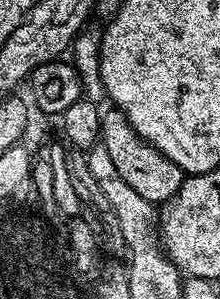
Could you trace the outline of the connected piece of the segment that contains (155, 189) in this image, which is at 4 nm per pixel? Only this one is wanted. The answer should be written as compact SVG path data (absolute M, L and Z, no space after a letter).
M114 107L108 108L108 110L103 113L99 135L105 151L109 151L109 159L113 159L113 167L117 167L117 175L121 175L121 179L125 179L125 183L129 183L129 187L133 187L133 191L137 191L137 195L141 195L141 199L152 203L170 201L173 195L177 195L177 191L181 187L185 176L183 169L177 167L177 163L173 163L173 159L165 159L165 155L161 155L161 151L157 151L157 147L153 147L148 141L141 139L141 135L137 135L137 131L133 131L129 119L123 112Z

